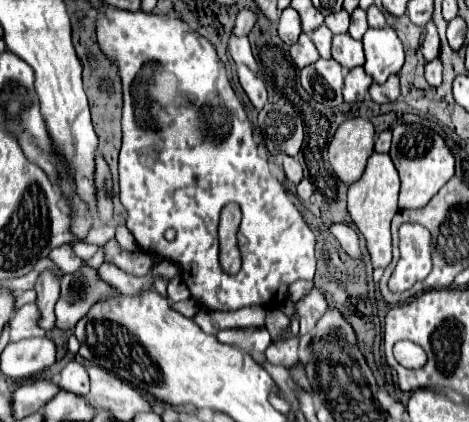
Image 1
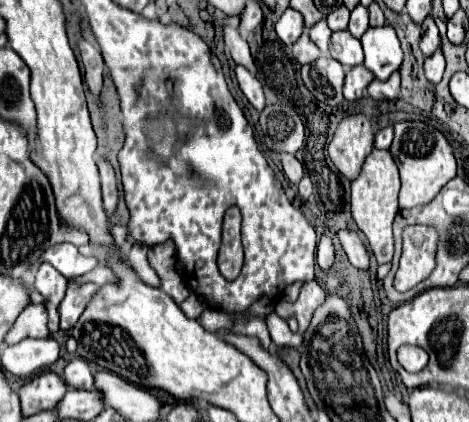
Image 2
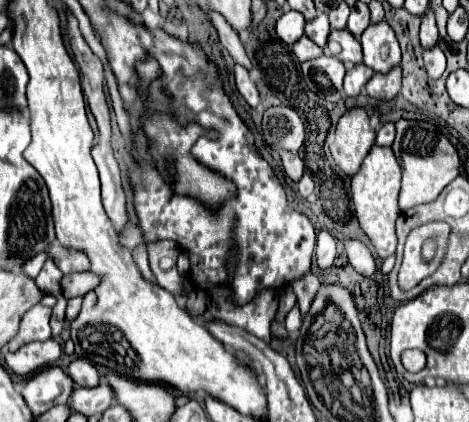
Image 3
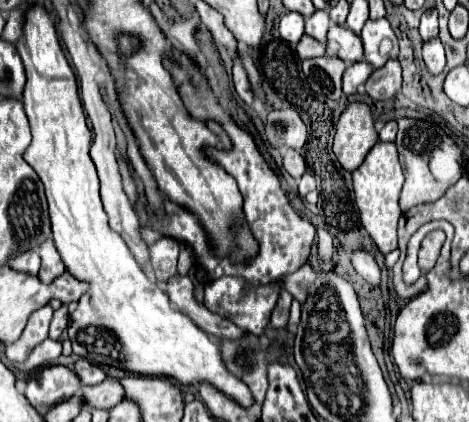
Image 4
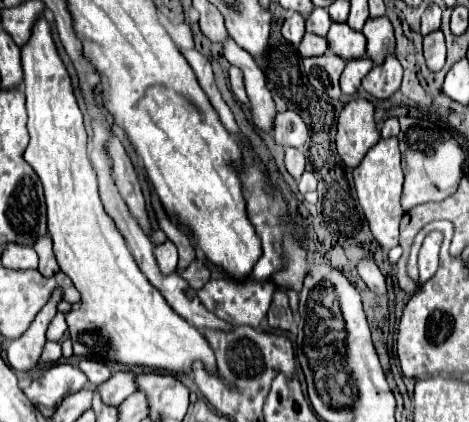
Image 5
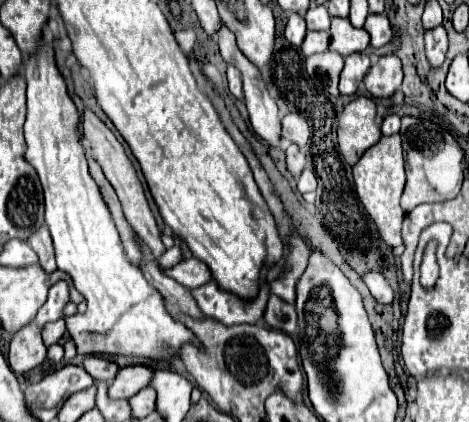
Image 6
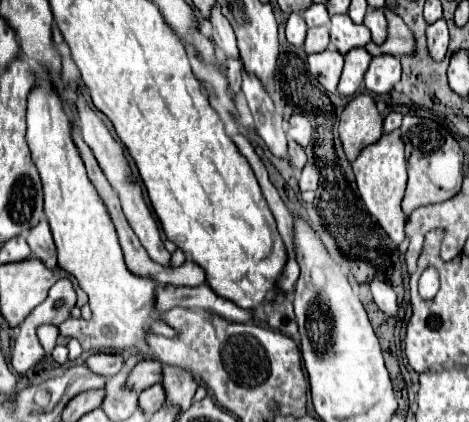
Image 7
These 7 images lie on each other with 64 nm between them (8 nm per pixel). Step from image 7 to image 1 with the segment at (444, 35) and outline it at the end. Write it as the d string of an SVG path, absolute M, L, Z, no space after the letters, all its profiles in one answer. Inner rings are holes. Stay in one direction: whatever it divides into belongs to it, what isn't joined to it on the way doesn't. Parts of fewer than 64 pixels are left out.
M440 58L426 64L426 80L430 86L438 86L442 82L442 64Z

